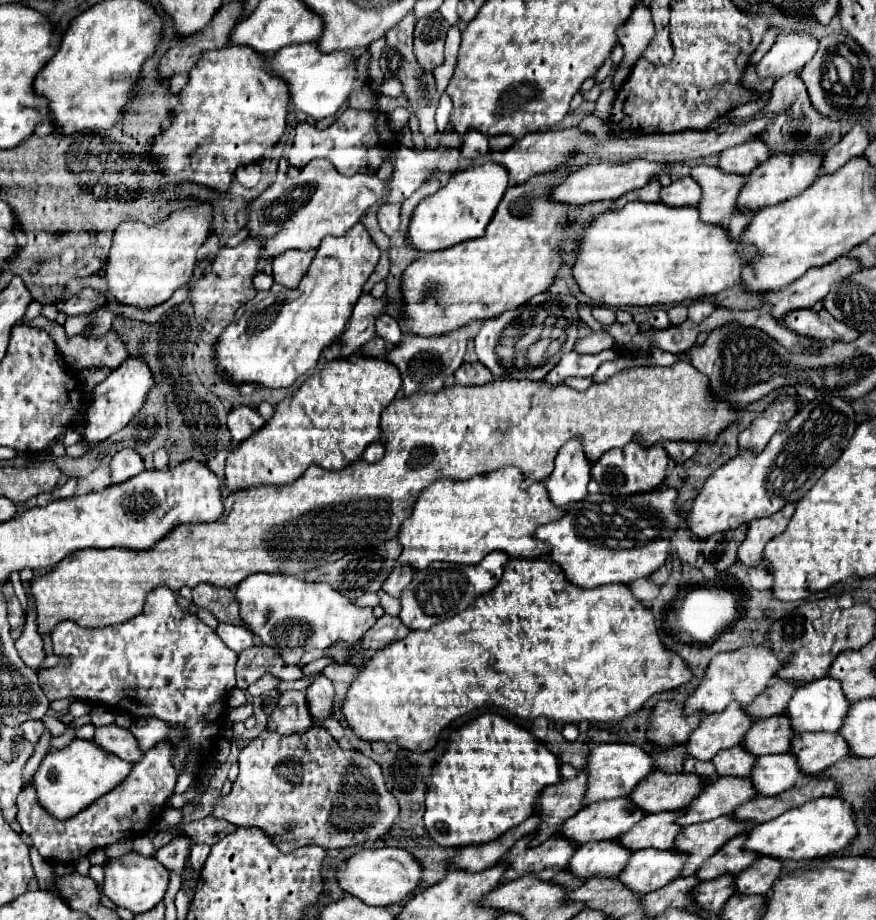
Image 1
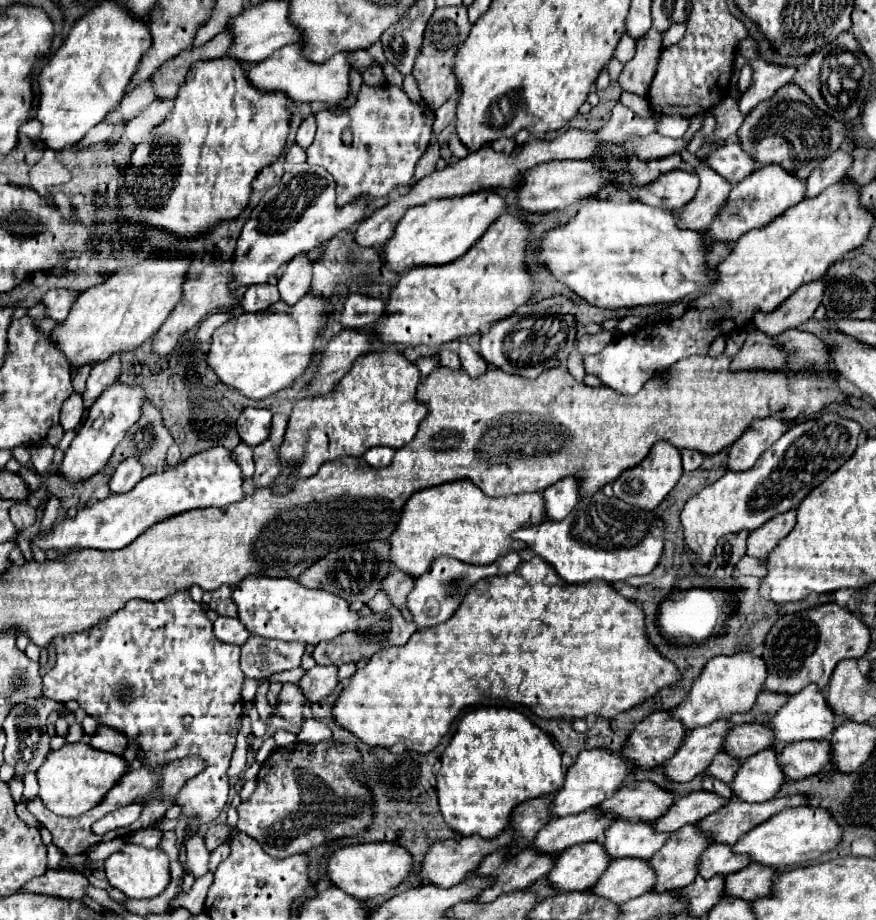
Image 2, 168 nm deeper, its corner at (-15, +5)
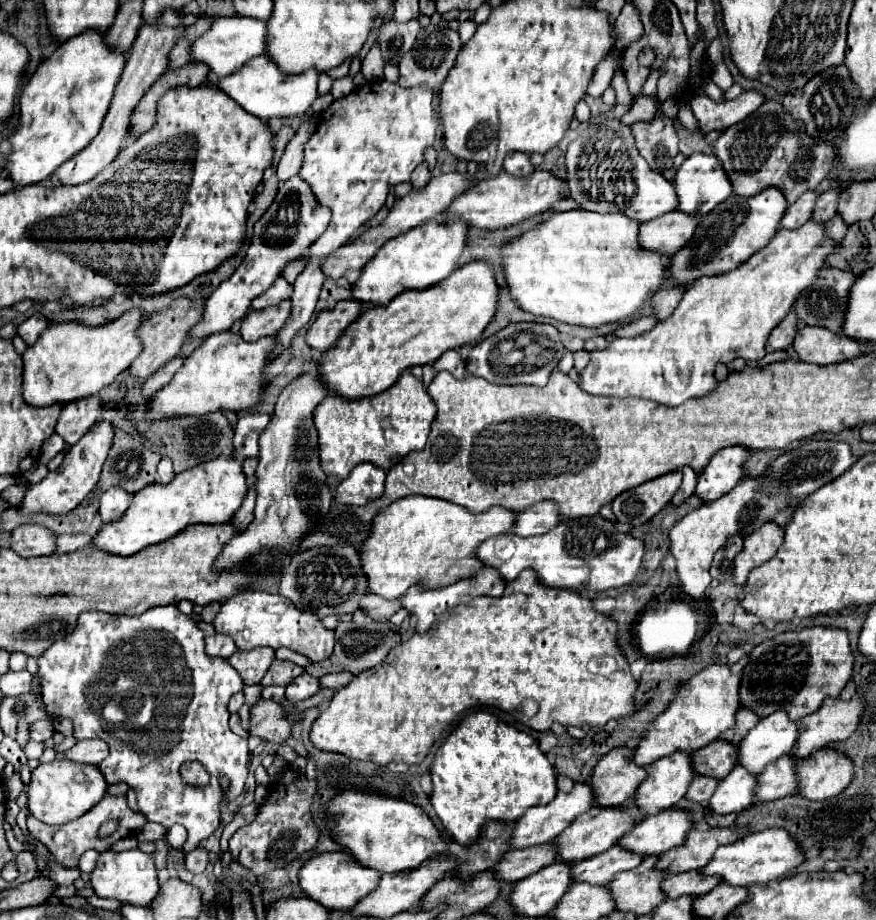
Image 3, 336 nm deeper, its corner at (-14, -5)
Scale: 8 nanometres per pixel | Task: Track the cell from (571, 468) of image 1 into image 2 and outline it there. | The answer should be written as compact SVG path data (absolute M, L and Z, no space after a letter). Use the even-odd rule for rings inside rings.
M564 478L556 482L554 486L546 488L542 492L544 498L544 512L548 520L562 520L570 514L570 510L578 502L578 480L576 478Z

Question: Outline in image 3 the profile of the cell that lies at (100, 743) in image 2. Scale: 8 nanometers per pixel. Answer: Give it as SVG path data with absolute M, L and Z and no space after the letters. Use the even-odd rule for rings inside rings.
M79 740L71 750L65 752L69 760L83 764L101 764L109 756L109 746L105 740Z

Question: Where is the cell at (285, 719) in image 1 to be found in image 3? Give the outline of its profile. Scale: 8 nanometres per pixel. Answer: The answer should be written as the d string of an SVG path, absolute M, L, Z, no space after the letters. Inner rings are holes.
M259 700L257 706L251 710L251 726L249 732L267 738L269 742L285 742L291 736L291 718L287 716L285 708L273 700Z

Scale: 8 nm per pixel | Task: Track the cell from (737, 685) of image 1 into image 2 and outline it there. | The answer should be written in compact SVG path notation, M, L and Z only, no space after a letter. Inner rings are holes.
M738 652L732 656L714 656L706 662L700 676L694 680L686 698L672 710L672 718L680 720L684 730L694 730L698 726L712 724L716 720L730 720L736 712L748 712L756 696L762 692L766 678L766 666L762 658L752 656L750 652Z

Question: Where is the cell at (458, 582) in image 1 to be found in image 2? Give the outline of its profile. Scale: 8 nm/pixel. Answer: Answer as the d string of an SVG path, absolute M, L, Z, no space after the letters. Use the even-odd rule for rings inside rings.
M508 552L500 560L496 560L490 566L474 566L474 564L464 564L456 558L448 556L438 556L430 566L428 572L416 578L414 590L408 594L408 610L414 618L414 622L424 628L424 626L438 626L446 622L462 604L462 598L466 596L466 590L472 588L480 578L492 576L492 574L510 574L516 570L516 566L522 562L518 552Z

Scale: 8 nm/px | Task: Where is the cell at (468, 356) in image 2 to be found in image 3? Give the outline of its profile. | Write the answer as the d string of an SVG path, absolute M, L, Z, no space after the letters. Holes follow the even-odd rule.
M449 350L447 354L443 354L435 364L435 370L447 370L451 372L455 378L463 378L467 374L467 368L465 368L465 360L459 356L459 352L455 350Z

